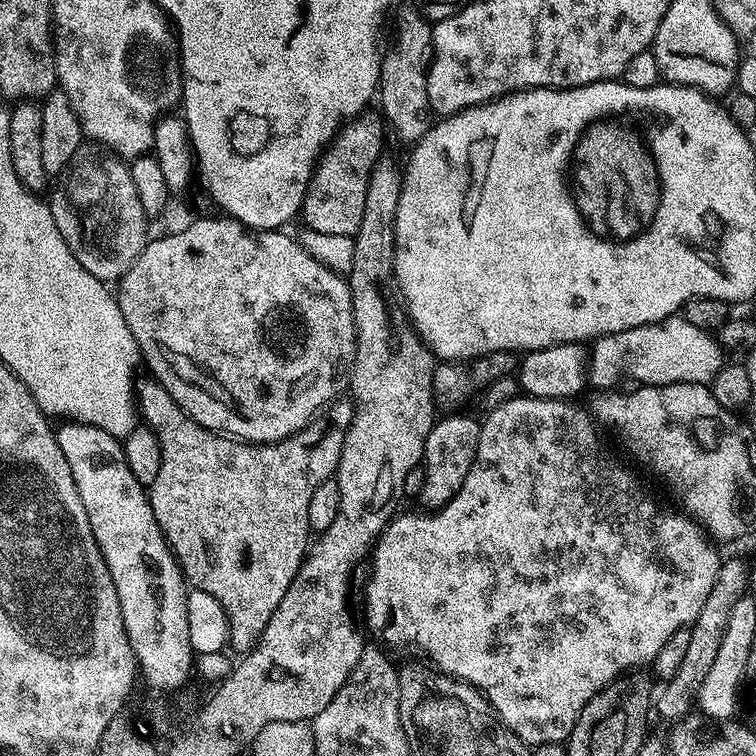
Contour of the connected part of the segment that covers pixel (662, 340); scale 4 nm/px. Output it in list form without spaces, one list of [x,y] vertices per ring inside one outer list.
[[[683,315],[669,316],[646,326],[638,326],[634,330],[622,330],[618,334],[601,336],[591,345],[588,356],[588,380],[596,390],[615,389],[622,380],[636,380],[641,386],[646,384],[708,384],[714,374],[725,363],[726,356],[716,343],[715,337],[707,331],[692,326],[684,320]]]

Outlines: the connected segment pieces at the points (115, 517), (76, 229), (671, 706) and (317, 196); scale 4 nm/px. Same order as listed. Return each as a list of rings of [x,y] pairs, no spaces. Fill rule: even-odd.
[[[64,422],[61,428],[55,429],[56,441],[58,447],[62,449],[62,454],[66,454],[66,462],[70,465],[70,474],[74,474],[74,486],[78,486],[78,498],[82,498],[82,506],[86,506],[86,518],[90,518],[90,530],[94,530],[94,538],[102,550],[102,558],[106,558],[106,566],[110,570],[110,578],[114,578],[114,590],[118,590],[118,606],[122,606],[122,618],[126,626],[126,638],[130,638],[132,653],[136,655],[138,672],[141,677],[146,676],[150,683],[156,688],[180,688],[188,680],[188,675],[192,676],[194,672],[194,653],[190,646],[190,626],[186,622],[186,598],[190,588],[186,583],[184,574],[180,570],[179,563],[173,555],[164,535],[160,532],[158,522],[154,518],[152,501],[145,485],[130,474],[130,466],[126,462],[124,454],[124,445],[117,437],[106,434],[106,430],[98,430],[98,426],[89,424],[77,424],[75,422]]]
[[[81,143],[80,149],[72,155],[64,171],[55,177],[51,192],[50,207],[54,214],[54,223],[58,226],[58,234],[66,238],[66,246],[70,246],[74,258],[78,258],[78,262],[82,262],[82,266],[86,266],[86,270],[90,270],[94,278],[105,282],[119,281],[126,274],[126,270],[134,266],[138,254],[142,254],[150,239],[150,216],[142,208],[129,165],[103,144]]]
[[[725,559],[718,570],[718,578],[714,578],[714,587],[710,590],[710,595],[706,597],[706,603],[702,605],[702,611],[698,613],[698,618],[690,626],[690,646],[686,649],[686,655],[682,657],[682,663],[678,666],[674,678],[670,678],[663,685],[664,689],[659,689],[654,700],[655,715],[660,715],[662,719],[675,722],[683,720],[685,716],[693,711],[697,703],[702,682],[706,682],[706,674],[710,674],[710,666],[714,666],[714,658],[718,658],[718,646],[722,646],[722,634],[726,634],[726,622],[730,622],[730,610],[734,610],[734,602],[742,598],[748,590],[748,564],[740,560]]]
[[[365,111],[340,129],[339,135],[325,149],[304,195],[302,220],[318,236],[355,237],[366,210],[366,192],[376,163],[381,160],[386,124],[377,113]]]

